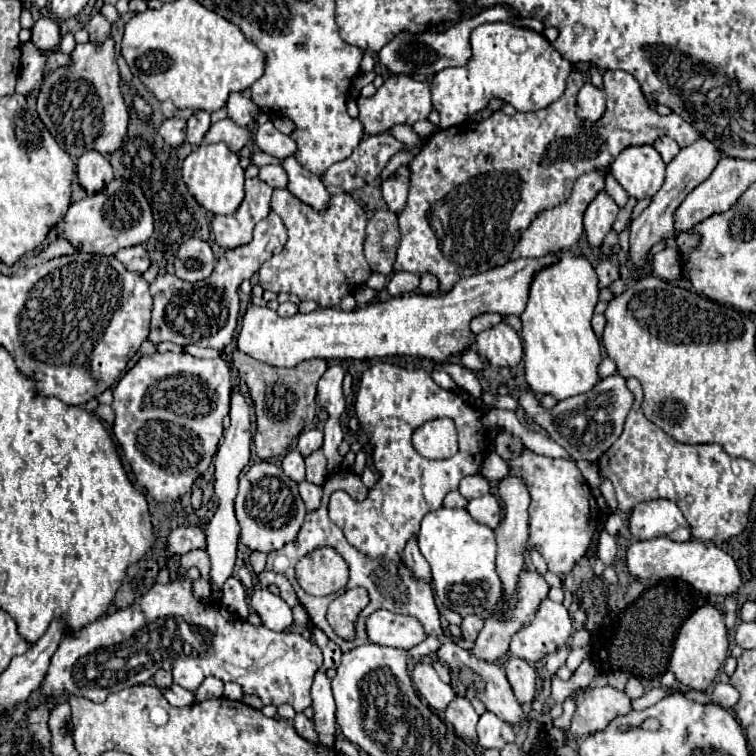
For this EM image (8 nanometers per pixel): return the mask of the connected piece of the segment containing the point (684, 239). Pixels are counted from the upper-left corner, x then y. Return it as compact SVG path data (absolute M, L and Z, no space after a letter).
M676 233L674 237L676 237L676 241L678 241L680 249L682 249L682 255L692 251L696 247L696 243L698 243L698 239L694 235L688 235L688 233Z

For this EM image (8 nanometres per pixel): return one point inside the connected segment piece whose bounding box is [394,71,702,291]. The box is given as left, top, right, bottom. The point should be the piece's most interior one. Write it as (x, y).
(475, 187)

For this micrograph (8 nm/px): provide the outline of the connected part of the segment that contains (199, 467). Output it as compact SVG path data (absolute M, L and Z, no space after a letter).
M154 353L142 357L114 387L114 437L130 461L136 481L156 501L176 501L208 469L222 437L222 419L232 395L230 367L224 359L196 359L188 353Z

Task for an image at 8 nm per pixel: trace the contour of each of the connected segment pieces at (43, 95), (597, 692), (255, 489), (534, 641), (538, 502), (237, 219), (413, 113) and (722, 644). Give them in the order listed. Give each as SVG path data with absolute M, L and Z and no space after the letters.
M108 35L104 43L88 41L84 45L76 45L70 55L72 63L68 67L58 67L44 77L36 97L38 117L58 141L58 145L74 159L90 149L96 149L102 155L110 155L122 145L126 137L128 107L120 91L122 79L116 55L116 43L112 35Z
M610 685L580 693L576 701L578 705L566 737L594 735L596 731L604 731L604 727L618 715L628 715L628 711L632 711L626 693L616 691Z
M258 461L240 477L240 489L236 495L236 519L242 529L240 541L250 551L270 553L274 549L282 549L290 541L296 541L304 515L306 509L302 497L298 495L298 485L292 479L288 479L280 465Z
M544 599L534 619L524 625L510 641L510 655L520 657L528 663L536 663L558 647L566 645L572 633L572 623L566 607Z
M524 449L520 457L512 459L510 467L514 473L526 479L532 497L528 543L532 549L540 551L548 565L548 571L556 575L570 573L574 563L584 557L598 527L598 505L590 493L588 483L584 481L574 461L534 455L530 449Z
M258 177L248 179L246 197L234 215L214 215L212 233L216 243L226 251L232 247L242 247L252 241L252 229L258 221L268 217L272 187L268 187Z
M390 75L384 81L384 85L376 91L376 95L358 99L358 109L360 109L358 119L362 121L366 135L390 131L394 125L414 125L416 121L428 119L428 115L434 111L430 83L416 81L410 75Z
M714 605L698 607L686 623L680 627L680 633L676 637L670 659L670 669L674 671L676 679L696 691L706 691L722 667L724 659L728 657L728 629L724 625L724 615Z

